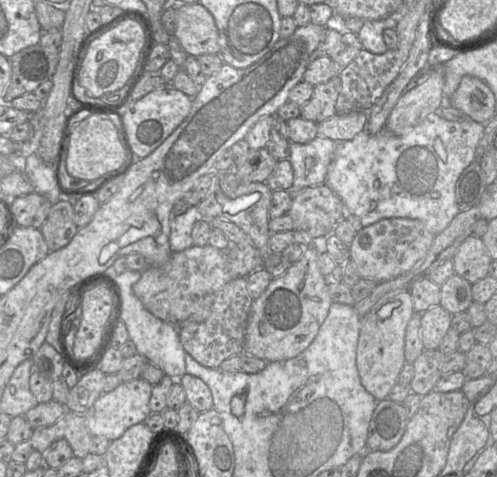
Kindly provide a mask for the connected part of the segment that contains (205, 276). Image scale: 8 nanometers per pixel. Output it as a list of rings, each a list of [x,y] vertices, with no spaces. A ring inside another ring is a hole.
[[[209,244],[174,252],[161,266],[148,266],[133,285],[135,296],[157,318],[181,326],[198,309],[198,300],[210,293],[217,293],[232,280],[228,272],[226,250]]]

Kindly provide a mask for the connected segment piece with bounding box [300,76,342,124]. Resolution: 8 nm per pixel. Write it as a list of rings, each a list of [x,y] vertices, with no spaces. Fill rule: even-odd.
[[[340,76],[314,86],[311,99],[300,107],[300,117],[318,124],[337,114],[335,105],[341,86]]]

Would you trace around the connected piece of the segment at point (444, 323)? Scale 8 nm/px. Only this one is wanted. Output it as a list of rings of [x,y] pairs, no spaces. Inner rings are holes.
[[[439,304],[420,315],[420,336],[425,350],[438,349],[451,328],[452,315]]]

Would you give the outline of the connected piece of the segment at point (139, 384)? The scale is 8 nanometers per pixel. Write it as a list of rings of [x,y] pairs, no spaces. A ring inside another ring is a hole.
[[[137,378],[122,382],[114,390],[101,394],[86,415],[87,426],[92,436],[104,437],[109,441],[119,438],[129,427],[145,422],[151,414],[149,400],[153,385]]]

